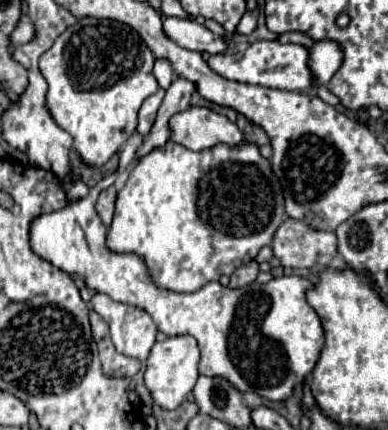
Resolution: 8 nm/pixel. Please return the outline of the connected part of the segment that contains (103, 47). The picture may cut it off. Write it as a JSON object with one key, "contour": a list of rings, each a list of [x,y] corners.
{"contour":[[[81,18],[73,26],[69,26],[63,34],[57,36],[53,46],[41,54],[39,70],[47,80],[47,96],[45,106],[59,128],[71,134],[73,150],[79,154],[85,166],[103,166],[135,132],[137,128],[137,112],[143,100],[159,90],[159,84],[153,76],[155,56],[147,48],[147,44],[139,38],[139,34],[127,24],[115,20],[97,20],[97,18]]]}

